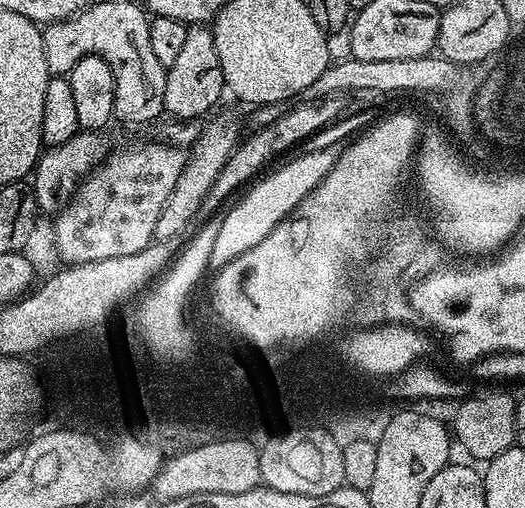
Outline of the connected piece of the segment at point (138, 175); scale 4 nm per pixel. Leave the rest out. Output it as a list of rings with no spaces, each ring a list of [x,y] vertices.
[[[155,140],[149,141],[148,144],[131,144],[128,148],[117,149],[116,152],[114,149],[79,184],[70,201],[62,205],[54,217],[55,252],[63,259],[64,265],[84,264],[97,262],[101,258],[121,258],[125,254],[137,254],[153,242],[161,206],[165,206],[169,194],[173,194],[173,186],[177,186],[177,180],[181,178],[185,163],[184,149]]]

